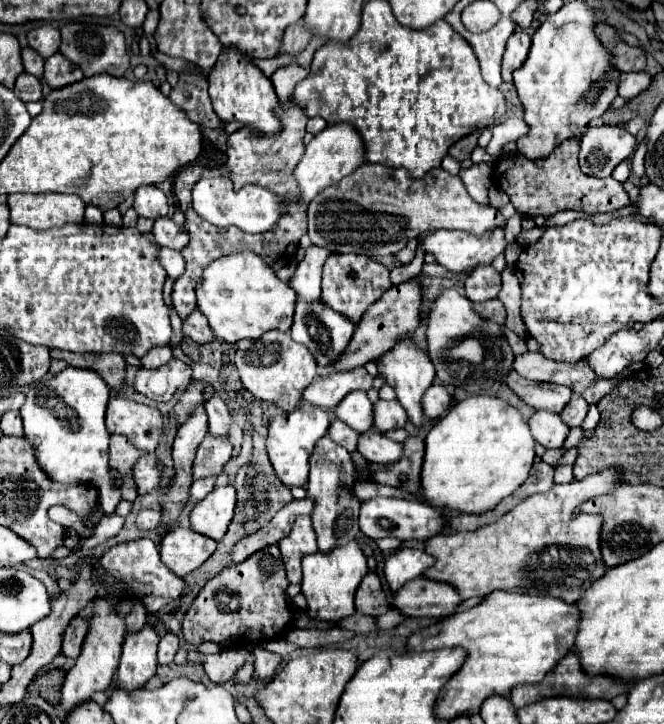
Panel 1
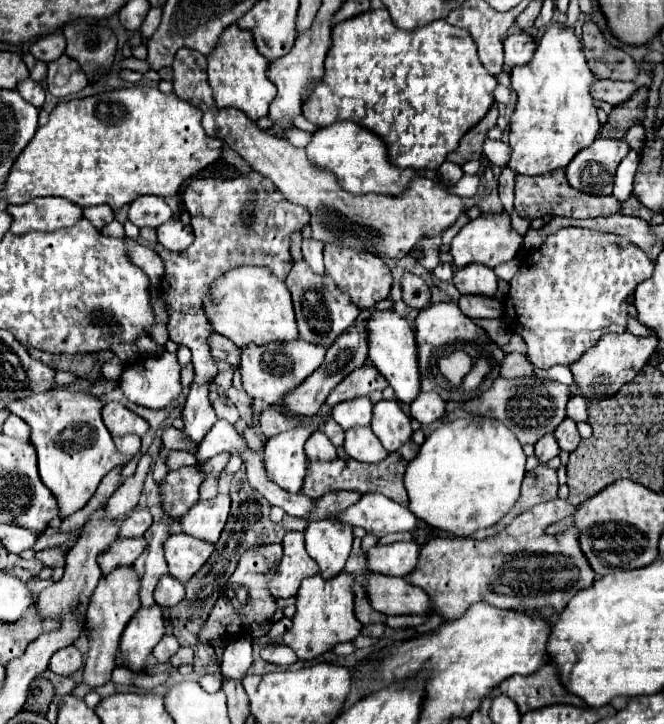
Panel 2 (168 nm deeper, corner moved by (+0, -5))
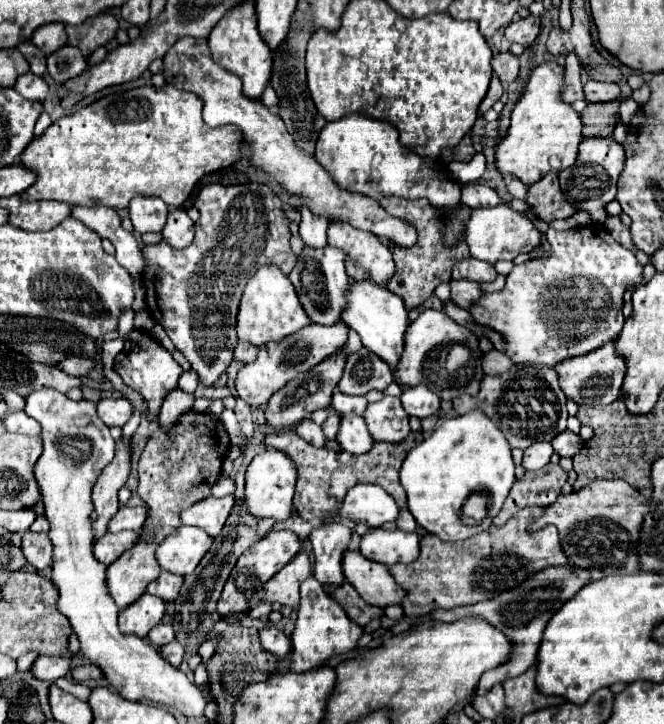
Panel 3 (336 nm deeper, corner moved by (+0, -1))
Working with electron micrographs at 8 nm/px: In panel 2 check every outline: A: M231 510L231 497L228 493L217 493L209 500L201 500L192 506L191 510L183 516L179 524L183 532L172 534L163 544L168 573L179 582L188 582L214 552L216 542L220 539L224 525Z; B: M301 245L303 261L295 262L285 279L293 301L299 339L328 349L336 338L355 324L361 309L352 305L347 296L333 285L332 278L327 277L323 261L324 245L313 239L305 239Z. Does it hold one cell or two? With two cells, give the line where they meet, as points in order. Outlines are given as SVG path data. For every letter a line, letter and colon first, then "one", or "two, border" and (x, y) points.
A: two, border (183, 532), (199, 538), (215, 544)
B: two, border (303, 260), (318, 276), (322, 276), (325, 273)

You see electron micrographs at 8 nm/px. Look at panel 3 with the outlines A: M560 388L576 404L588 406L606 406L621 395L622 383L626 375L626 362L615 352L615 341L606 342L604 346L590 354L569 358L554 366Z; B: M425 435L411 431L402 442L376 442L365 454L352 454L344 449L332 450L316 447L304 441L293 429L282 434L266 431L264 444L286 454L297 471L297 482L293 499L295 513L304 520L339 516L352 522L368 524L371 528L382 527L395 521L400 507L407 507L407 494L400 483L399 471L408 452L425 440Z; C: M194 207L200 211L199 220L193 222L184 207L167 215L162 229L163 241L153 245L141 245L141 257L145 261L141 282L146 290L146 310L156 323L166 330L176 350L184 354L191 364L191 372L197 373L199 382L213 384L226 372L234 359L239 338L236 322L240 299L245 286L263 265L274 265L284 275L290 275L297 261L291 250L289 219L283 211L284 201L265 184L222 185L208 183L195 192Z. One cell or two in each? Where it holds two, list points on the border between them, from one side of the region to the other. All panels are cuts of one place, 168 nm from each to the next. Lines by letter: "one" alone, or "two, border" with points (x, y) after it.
A: one
B: two, border (399, 507), (379, 485), (362, 482), (356, 483), (345, 494), (339, 504), (338, 515)
C: two, border (195, 222), (193, 239), (187, 246), (177, 248), (162, 241)

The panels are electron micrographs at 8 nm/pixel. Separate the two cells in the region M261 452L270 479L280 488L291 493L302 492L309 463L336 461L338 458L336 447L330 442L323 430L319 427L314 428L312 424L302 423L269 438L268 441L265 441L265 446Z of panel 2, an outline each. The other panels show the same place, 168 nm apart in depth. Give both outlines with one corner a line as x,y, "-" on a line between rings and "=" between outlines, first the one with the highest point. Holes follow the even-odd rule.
302,424
265,441
261,452
270,479
283,490
301,493
309,462
305,442
315,432
312,424
=
319,427
315,428
312,437
305,442
305,454
309,463
336,461
338,458
336,447

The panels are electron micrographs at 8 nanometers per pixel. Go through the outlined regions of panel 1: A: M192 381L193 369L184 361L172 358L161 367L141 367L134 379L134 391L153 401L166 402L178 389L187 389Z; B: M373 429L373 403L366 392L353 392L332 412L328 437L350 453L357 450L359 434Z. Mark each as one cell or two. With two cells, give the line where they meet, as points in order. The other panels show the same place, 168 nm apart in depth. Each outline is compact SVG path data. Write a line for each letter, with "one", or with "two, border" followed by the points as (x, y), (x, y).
A: one
B: two, border (332, 417), (343, 420), (358, 434)

